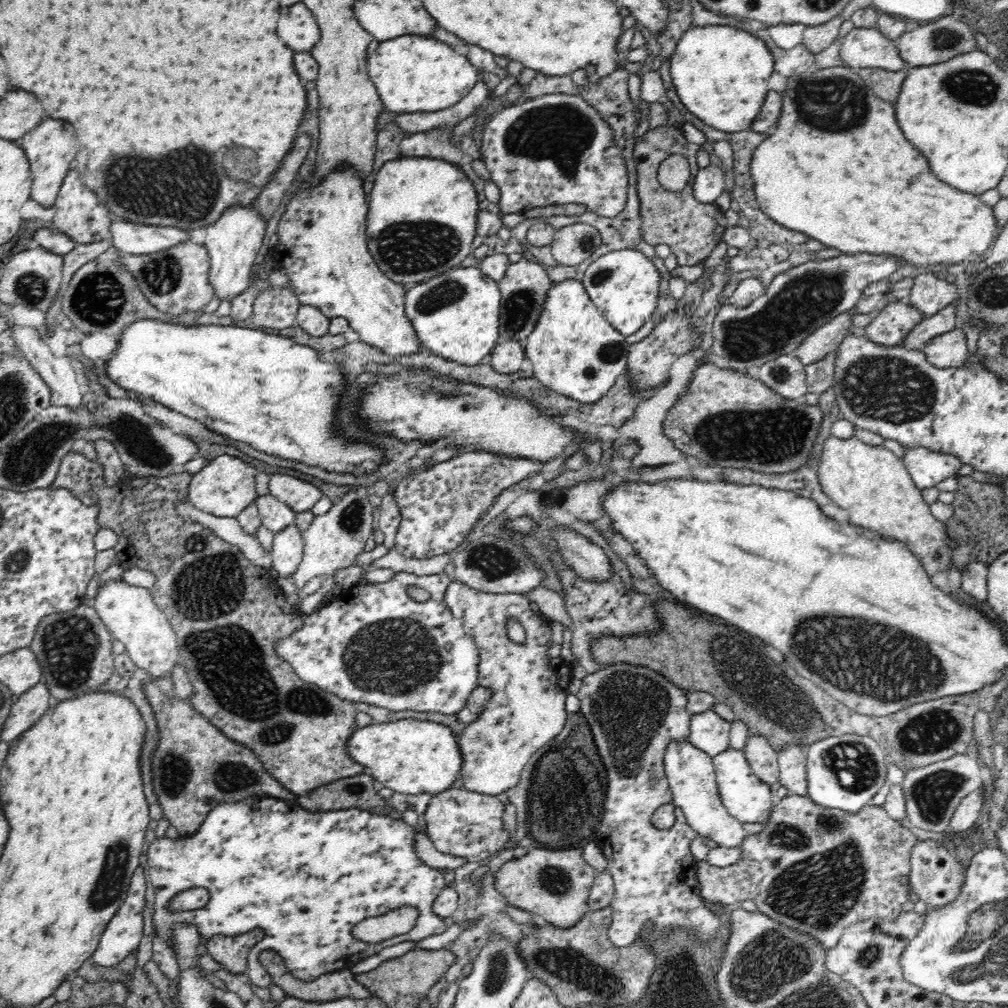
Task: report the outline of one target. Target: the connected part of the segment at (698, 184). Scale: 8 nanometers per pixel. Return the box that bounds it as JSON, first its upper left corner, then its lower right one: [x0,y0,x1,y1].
[691,164,725,204]

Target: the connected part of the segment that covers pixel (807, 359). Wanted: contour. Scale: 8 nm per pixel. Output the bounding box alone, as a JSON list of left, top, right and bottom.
[793,310,857,366]

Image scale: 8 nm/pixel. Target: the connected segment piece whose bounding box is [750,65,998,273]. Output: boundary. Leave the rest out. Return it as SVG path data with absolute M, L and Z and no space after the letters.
M832 66L824 70L809 70L798 76L787 77L787 88L782 93L784 101L780 108L780 118L776 124L776 132L770 130L770 136L762 140L750 162L750 179L754 181L754 195L760 205L762 212L774 219L778 224L804 233L810 238L820 241L826 246L846 250L847 254L867 252L868 254L882 254L884 256L895 256L902 263L912 264L916 268L925 268L927 271L940 273L946 266L961 268L969 262L976 262L994 242L994 234L998 230L994 207L982 202L980 195L970 194L951 187L944 186L932 170L928 168L928 159L920 156L920 151L906 140L906 135L900 130L898 119L896 119L895 108L890 102L882 102L876 97L872 90L867 87L856 69L843 66Z

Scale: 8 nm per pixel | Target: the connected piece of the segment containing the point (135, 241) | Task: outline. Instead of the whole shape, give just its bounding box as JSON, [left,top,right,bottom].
[111,219,188,255]

